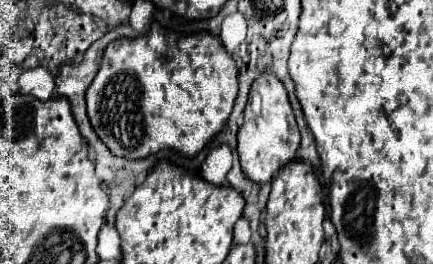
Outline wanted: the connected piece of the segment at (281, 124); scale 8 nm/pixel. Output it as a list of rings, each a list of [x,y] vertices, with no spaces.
[[[262,72],[258,80],[254,80],[252,90],[262,98],[262,110],[260,114],[254,114],[252,102],[246,104],[244,110],[244,124],[238,130],[238,154],[240,154],[240,164],[246,176],[258,184],[270,182],[280,166],[296,158],[296,150],[300,144],[300,132],[294,120],[294,112],[288,100],[288,92],[284,84],[270,72]]]

